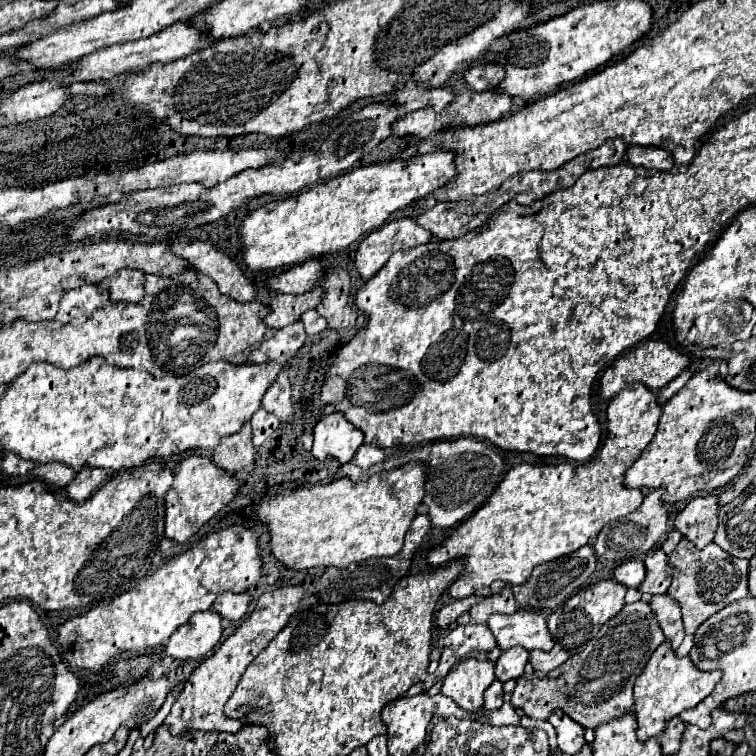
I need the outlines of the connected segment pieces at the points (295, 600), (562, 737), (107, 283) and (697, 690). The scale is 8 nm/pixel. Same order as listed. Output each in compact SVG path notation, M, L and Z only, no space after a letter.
M284 585L274 591L264 593L258 599L256 609L244 619L244 623L238 629L234 629L234 633L230 637L226 637L226 641L216 649L216 653L212 657L204 659L186 679L184 689L180 691L180 695L176 697L176 701L172 705L172 711L164 719L164 723L168 723L172 727L172 733L182 735L186 729L236 733L238 729L242 729L246 725L244 717L240 717L240 719L226 717L224 705L226 705L228 697L232 695L234 687L238 685L240 677L244 675L246 667L262 653L262 649L268 647L268 643L286 627L290 617L298 611L304 593L306 593L306 589L302 585Z
M556 709L548 721L552 723L552 727L558 733L560 751L564 751L568 755L576 755L580 751L580 747L586 743L584 741L584 727L578 725L576 721L572 721L562 709Z
M120 269L104 279L102 287L108 287L112 301L140 303L144 297L144 271Z
M666 639L654 651L646 669L636 679L636 685L634 685L634 711L638 719L638 729L636 729L638 739L644 741L650 737L658 737L672 717L680 715L684 709L698 705L704 697L708 697L708 693L712 693L712 689L720 679L722 679L720 669L700 671L688 655L678 657Z

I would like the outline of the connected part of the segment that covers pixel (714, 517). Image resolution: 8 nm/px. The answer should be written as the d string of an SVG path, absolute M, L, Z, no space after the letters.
M718 495L694 497L676 517L674 529L694 541L696 547L704 547L714 539L714 531L718 525L718 509Z

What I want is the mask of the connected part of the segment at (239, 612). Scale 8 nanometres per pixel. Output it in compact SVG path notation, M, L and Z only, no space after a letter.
M222 593L214 601L214 611L224 619L240 621L240 619L246 617L248 605L250 605L250 595L248 593Z

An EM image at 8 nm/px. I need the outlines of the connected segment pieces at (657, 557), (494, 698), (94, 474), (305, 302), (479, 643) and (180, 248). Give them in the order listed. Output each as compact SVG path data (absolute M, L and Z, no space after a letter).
M658 549L654 555L646 555L644 563L646 563L646 579L638 589L650 595L666 593L672 579L672 567L668 563L668 555L662 549Z
M494 681L492 687L488 687L484 691L484 709L498 709L504 701L502 701L502 681Z
M82 467L82 471L76 475L76 479L68 485L68 497L74 501L84 501L94 495L104 483L106 483L108 473L104 469L92 469L92 467Z
M316 287L312 291L306 291L302 295L290 295L290 293L278 293L270 301L270 313L264 319L264 323L272 329L282 329L302 317L304 311L314 309L322 301L324 289Z
M456 625L446 637L446 645L436 673L424 680L425 690L431 688L432 683L440 683L446 677L446 673L454 667L454 663L460 661L462 657L470 655L472 651L488 653L494 647L496 647L496 639L486 625Z
M202 241L178 243L172 245L172 249L176 255L190 259L196 271L208 275L218 285L218 289L230 299L240 303L248 303L256 299L254 283L246 279L242 269L234 261L230 261L228 255L216 251L210 243L202 243Z

